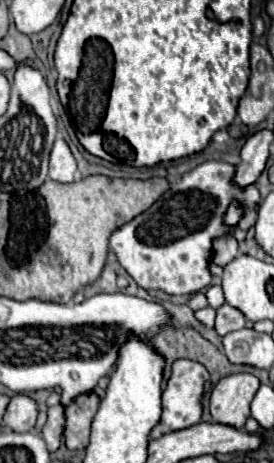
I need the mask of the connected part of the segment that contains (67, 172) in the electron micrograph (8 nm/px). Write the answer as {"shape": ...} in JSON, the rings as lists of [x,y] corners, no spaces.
{"shape":[[[56,138],[52,154],[50,154],[50,180],[54,182],[74,182],[76,180],[76,160],[62,138]]]}

